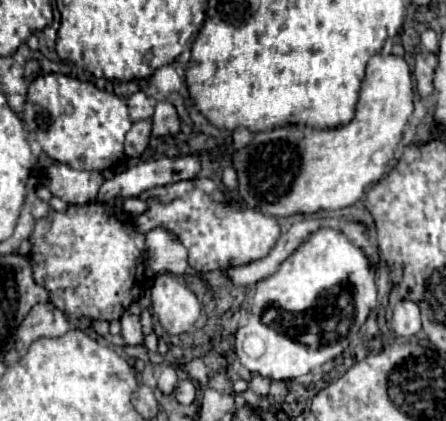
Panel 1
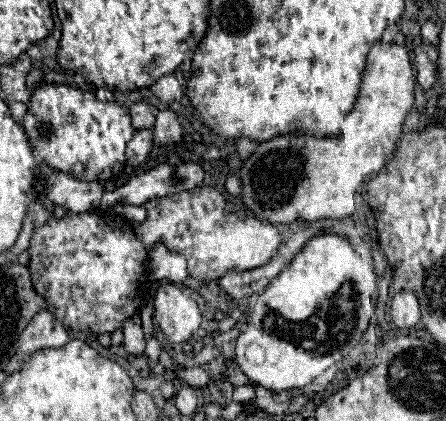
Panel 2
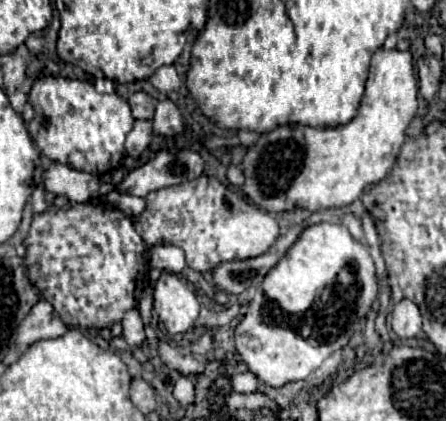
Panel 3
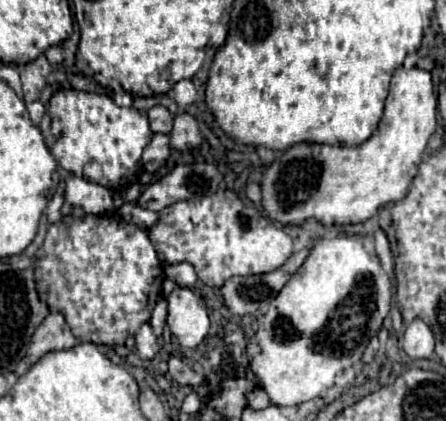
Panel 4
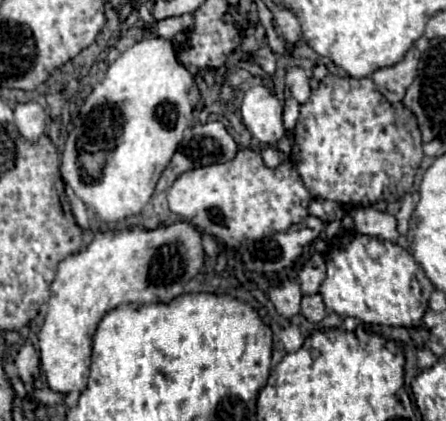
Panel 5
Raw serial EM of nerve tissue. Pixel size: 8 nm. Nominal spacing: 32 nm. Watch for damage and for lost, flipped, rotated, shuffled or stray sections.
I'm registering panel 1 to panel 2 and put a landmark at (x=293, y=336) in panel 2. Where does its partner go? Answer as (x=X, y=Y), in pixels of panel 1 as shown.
(x=292, y=327)

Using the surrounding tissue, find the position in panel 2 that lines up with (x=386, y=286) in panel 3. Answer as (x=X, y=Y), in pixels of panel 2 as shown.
(x=385, y=277)

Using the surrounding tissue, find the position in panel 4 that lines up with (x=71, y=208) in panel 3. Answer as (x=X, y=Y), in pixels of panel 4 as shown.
(x=86, y=220)

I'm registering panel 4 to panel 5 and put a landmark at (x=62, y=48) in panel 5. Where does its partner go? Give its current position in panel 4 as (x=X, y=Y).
(x=377, y=408)

